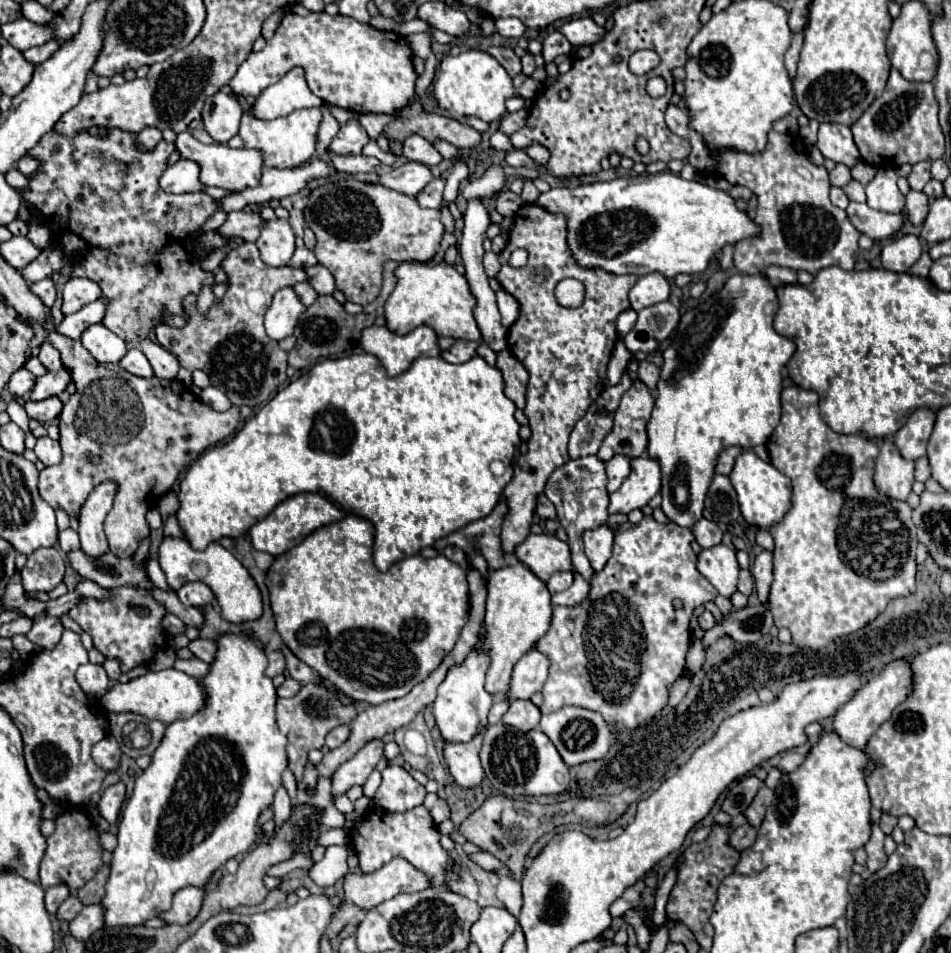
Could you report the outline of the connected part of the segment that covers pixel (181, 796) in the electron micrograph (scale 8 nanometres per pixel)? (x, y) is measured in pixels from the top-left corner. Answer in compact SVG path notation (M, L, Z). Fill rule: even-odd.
M223 634L217 640L217 656L211 664L211 672L201 678L207 690L205 708L189 720L177 720L167 726L151 766L135 780L133 796L121 814L117 848L113 850L105 896L101 898L105 928L141 926L149 918L161 916L161 912L171 908L177 890L209 884L215 870L229 858L245 854L255 844L257 818L273 804L273 796L281 786L281 774L287 768L287 738L275 724L277 692L265 676L265 668L267 658L259 642L247 640L243 634Z

